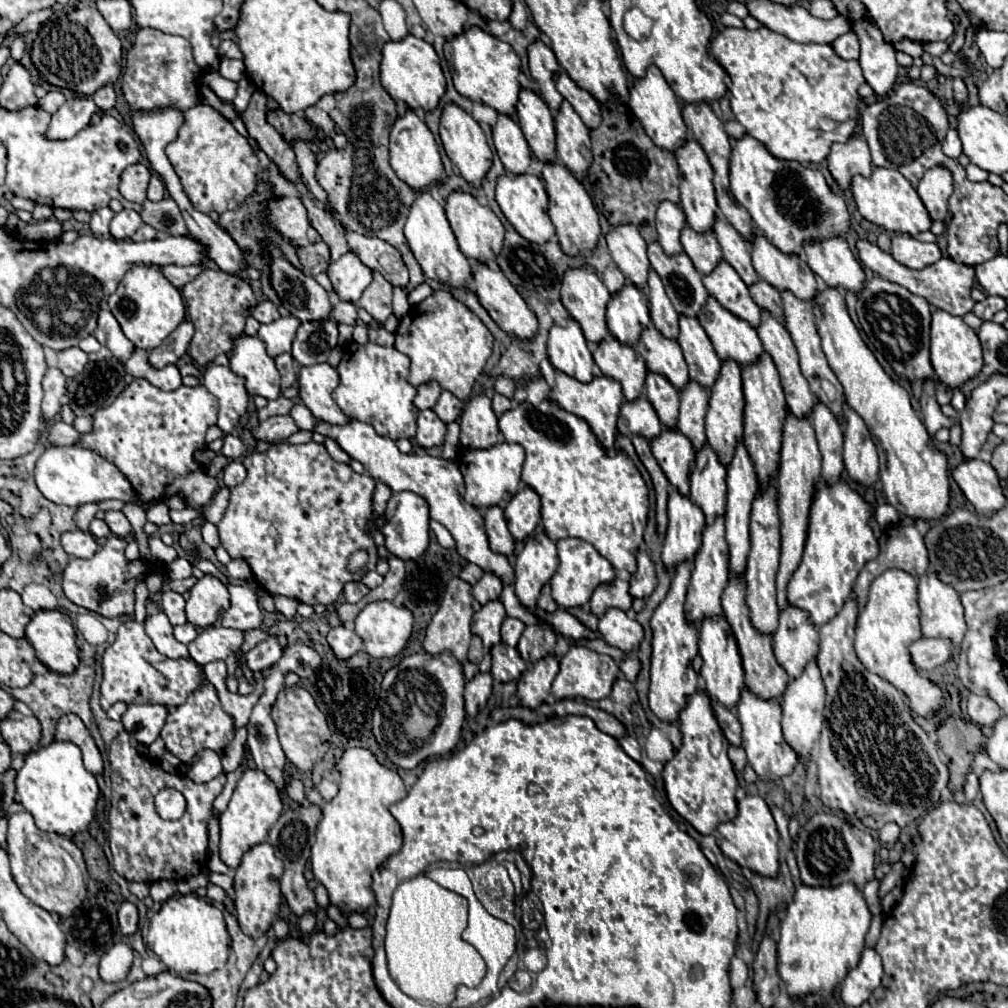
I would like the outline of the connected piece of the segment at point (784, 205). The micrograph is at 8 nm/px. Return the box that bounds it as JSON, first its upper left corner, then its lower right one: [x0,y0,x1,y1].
[731,135,849,253]

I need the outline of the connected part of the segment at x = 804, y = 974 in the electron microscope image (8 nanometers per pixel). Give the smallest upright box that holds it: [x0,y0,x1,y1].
[777,881,871,999]

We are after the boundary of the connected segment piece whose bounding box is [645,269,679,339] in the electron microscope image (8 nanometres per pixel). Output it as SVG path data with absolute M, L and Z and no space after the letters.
M649 271L649 279L647 279L647 295L649 295L649 313L651 313L651 321L653 325L663 331L663 335L667 335L669 339L675 339L675 335L679 335L679 313L675 311L675 307L671 305L671 301L667 299L667 293L663 289L663 283L659 279L659 275L655 275L655 271Z

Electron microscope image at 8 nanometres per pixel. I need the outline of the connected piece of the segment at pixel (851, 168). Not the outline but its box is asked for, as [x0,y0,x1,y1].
[827,139,873,191]

